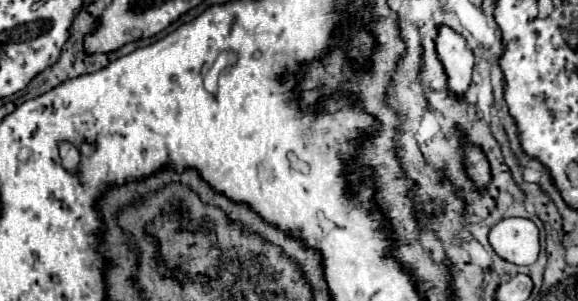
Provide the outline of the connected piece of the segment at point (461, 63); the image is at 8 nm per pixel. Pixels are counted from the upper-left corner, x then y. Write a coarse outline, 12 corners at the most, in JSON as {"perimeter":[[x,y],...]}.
{"perimeter":[[441,26],[437,54],[455,94],[471,84],[473,54]]}

